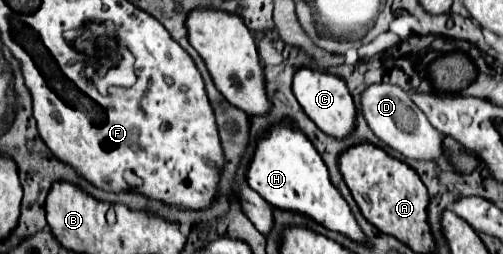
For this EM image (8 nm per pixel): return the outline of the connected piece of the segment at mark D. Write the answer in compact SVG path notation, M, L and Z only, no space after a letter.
M393 84L369 86L361 96L361 110L373 134L389 148L397 150L401 156L413 158L413 160L429 160L429 162L437 162L443 156L441 132L437 132L429 124L427 116L415 106L411 96L399 86L393 86Z

